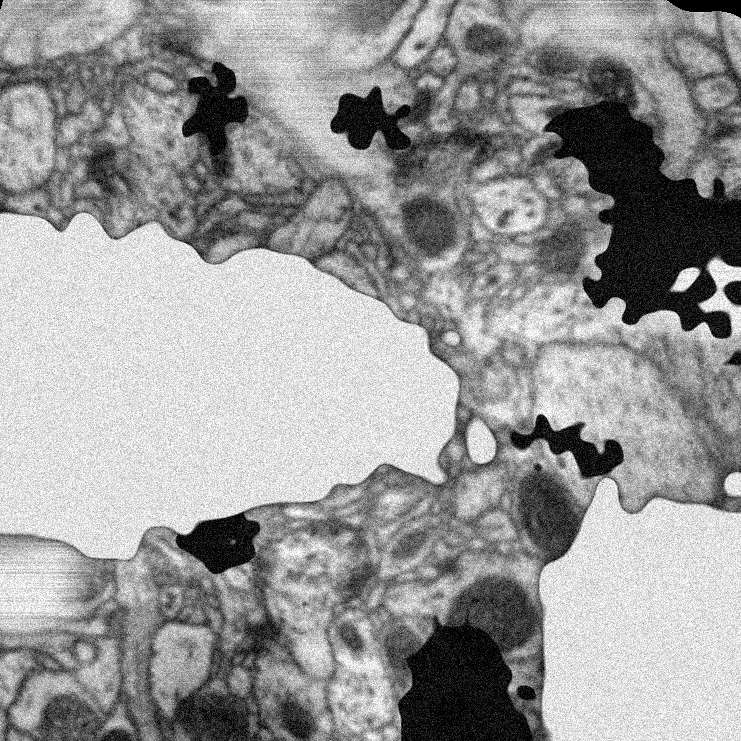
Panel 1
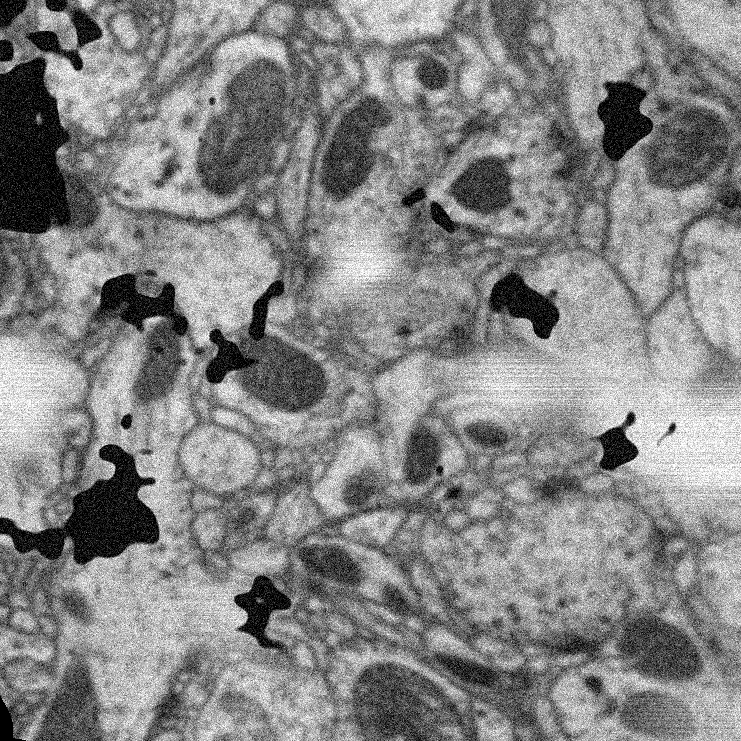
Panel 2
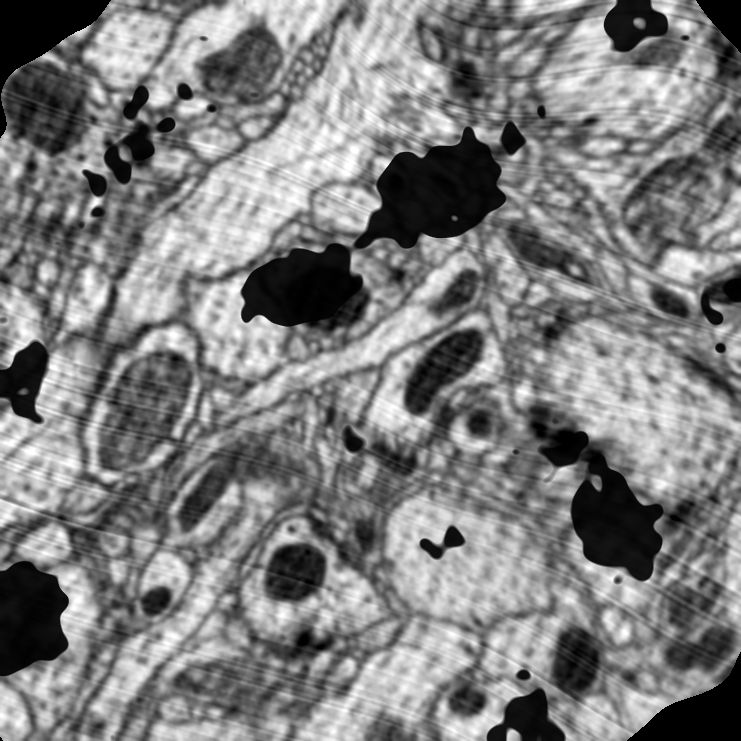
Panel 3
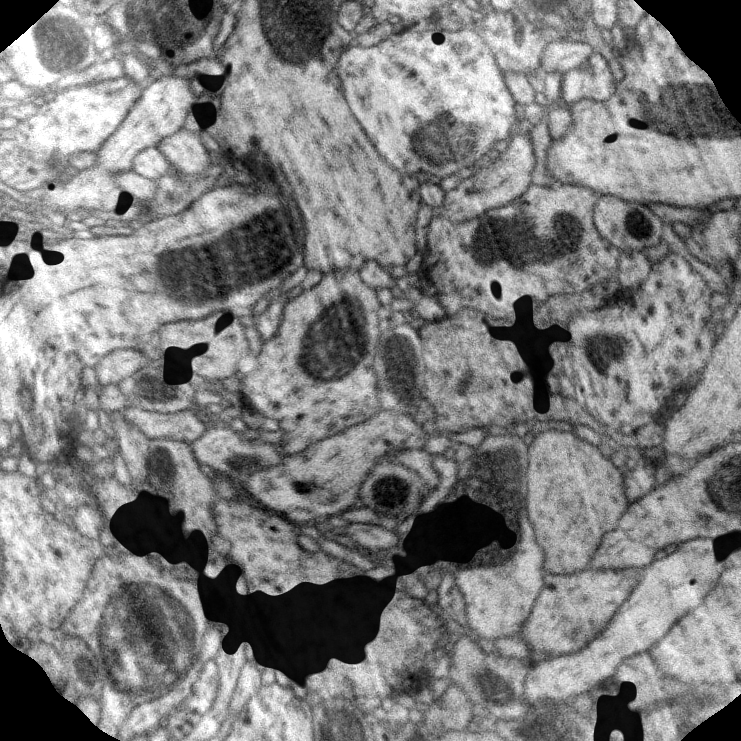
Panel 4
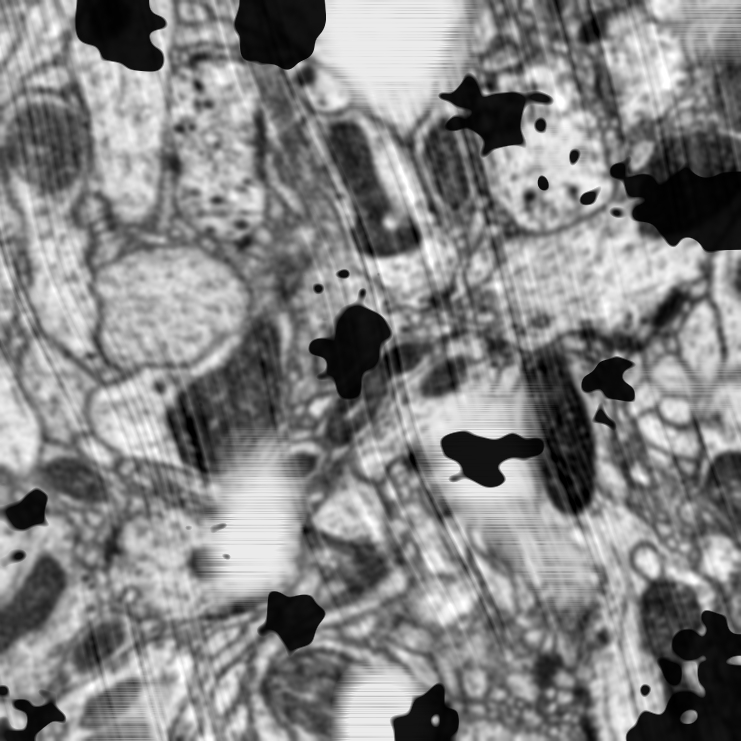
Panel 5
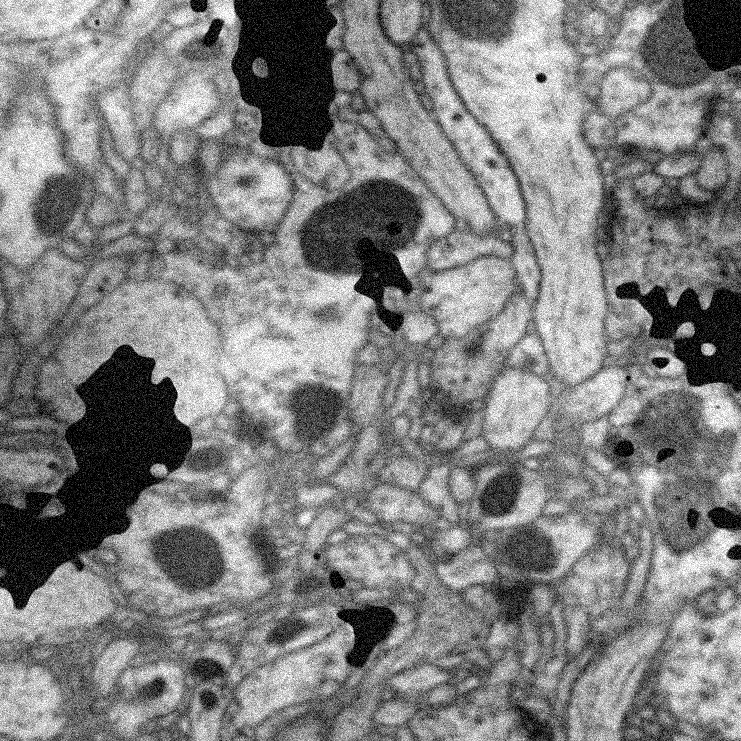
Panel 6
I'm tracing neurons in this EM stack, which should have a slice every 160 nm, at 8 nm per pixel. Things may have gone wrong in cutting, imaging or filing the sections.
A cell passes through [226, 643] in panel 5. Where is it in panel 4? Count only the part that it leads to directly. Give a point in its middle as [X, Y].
[247, 686]

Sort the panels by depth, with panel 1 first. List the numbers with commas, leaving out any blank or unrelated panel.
1, 6, 3, 2, 4, 5

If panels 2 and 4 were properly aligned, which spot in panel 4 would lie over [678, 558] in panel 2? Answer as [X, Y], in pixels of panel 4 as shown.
[423, 708]

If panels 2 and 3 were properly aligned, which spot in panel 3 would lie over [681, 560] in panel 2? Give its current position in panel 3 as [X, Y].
[732, 501]

